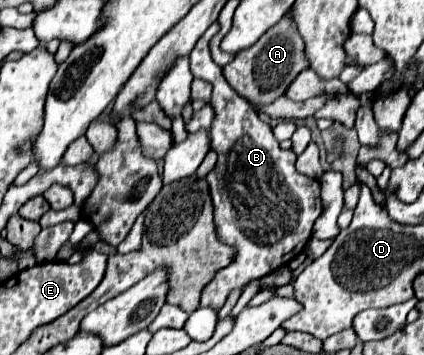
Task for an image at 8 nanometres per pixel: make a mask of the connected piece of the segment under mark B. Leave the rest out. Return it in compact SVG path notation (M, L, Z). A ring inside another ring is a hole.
M212 23L190 53L192 75L212 83L210 107L214 109L214 125L210 127L210 139L212 149L218 153L218 163L206 179L210 183L210 195L214 201L218 239L238 249L238 255L230 263L230 267L218 271L210 285L206 285L206 289L202 291L200 305L212 309L220 309L232 289L242 287L248 281L266 277L292 261L284 259L288 253L294 251L294 257L300 255L312 237L314 221L322 213L318 179L310 179L296 171L294 151L280 149L270 125L260 121L250 103L234 89L230 89L222 69L214 63L208 41L218 31L220 25ZM260 195L268 201L256 201L256 197Z

